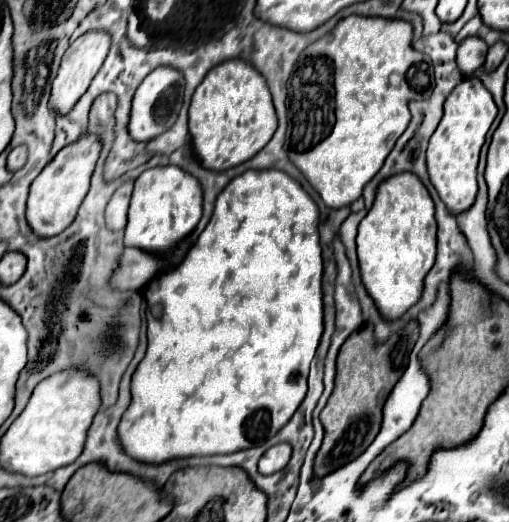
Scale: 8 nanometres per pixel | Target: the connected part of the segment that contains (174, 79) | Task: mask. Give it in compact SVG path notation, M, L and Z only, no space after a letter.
M156 68L156 72L150 72L144 82L138 86L134 98L132 98L132 110L130 110L130 122L128 122L128 134L136 142L150 142L170 130L178 118L180 106L182 106L182 92L184 92L184 78L174 68Z

